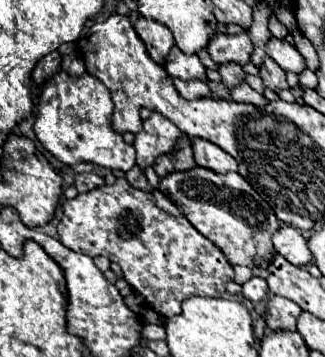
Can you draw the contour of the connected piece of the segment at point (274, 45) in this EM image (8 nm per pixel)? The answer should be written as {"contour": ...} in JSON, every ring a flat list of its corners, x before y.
{"contour":[[270,38,268,44,266,44,266,52,284,72,300,74,306,68,306,62,304,62,302,54,294,46,290,46,286,40]]}

